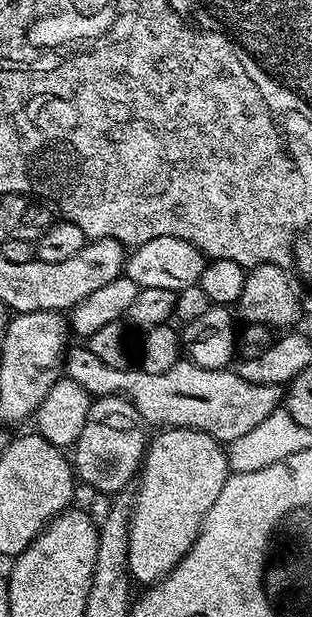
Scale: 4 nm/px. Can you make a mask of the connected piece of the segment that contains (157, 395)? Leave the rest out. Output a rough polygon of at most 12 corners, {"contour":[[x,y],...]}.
{"contour":[[88,347],[65,376],[125,397],[147,426],[229,443],[264,423],[283,386],[180,359],[164,375],[108,367]]}

